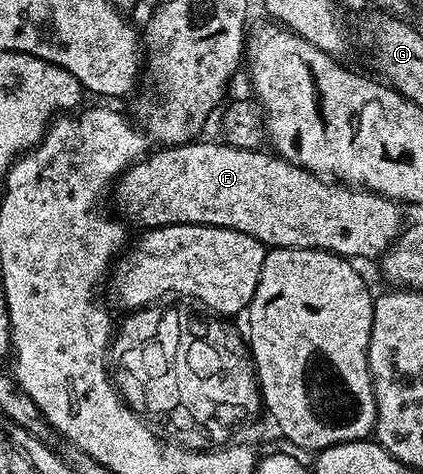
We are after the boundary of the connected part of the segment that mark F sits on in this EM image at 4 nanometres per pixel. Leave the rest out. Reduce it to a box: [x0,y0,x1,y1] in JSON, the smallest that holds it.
[113,142,404,258]

